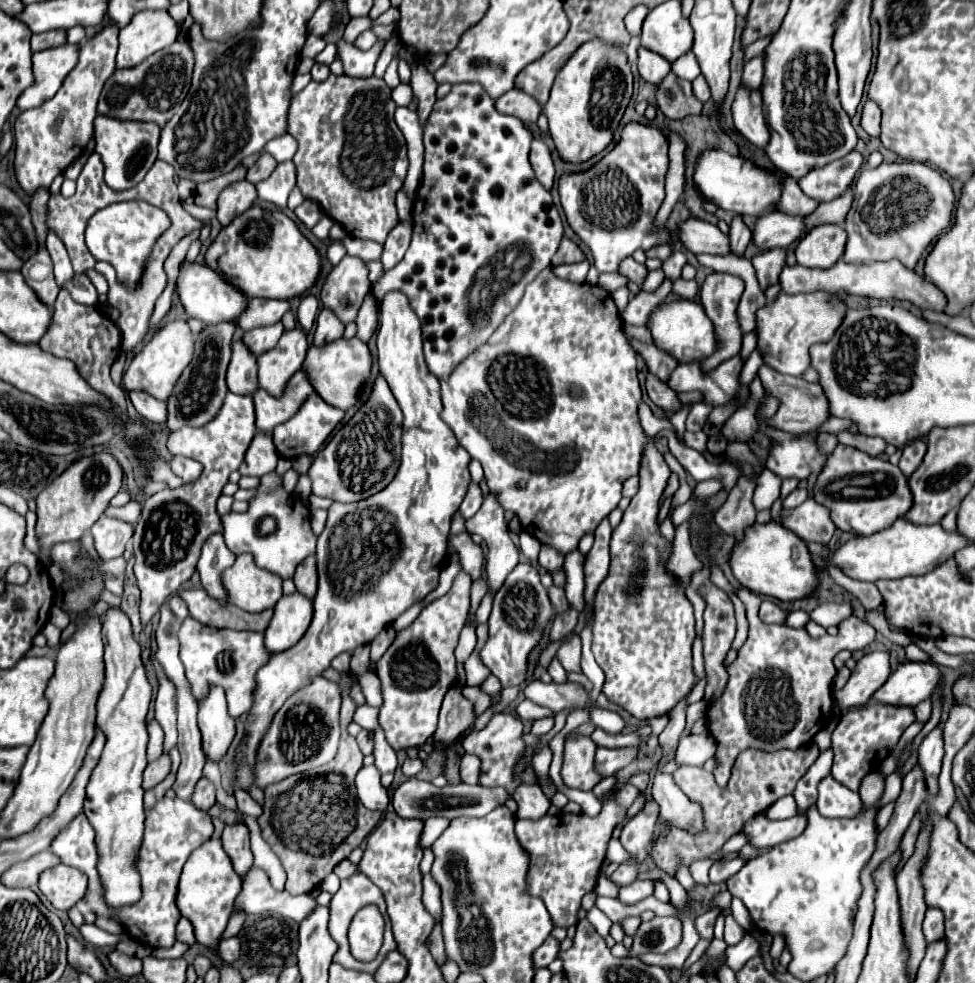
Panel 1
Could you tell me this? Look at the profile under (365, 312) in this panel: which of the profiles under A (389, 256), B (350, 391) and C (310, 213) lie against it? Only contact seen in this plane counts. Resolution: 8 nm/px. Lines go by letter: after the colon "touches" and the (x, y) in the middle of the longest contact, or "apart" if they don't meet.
A: apart
B: touches (361, 339)
C: apart

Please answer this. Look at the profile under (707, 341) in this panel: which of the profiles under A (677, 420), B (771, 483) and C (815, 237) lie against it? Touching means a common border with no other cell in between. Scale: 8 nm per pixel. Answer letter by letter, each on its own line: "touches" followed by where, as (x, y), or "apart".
A: apart
B: apart
C: apart

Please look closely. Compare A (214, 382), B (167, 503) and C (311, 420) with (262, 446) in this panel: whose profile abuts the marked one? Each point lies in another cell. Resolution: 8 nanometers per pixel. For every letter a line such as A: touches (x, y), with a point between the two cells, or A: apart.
A: apart
B: touches (246, 451)
C: touches (275, 446)

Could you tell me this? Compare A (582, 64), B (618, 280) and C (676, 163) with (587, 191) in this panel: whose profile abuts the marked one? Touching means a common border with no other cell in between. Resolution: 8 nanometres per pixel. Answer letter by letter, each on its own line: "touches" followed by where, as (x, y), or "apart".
A: touches (612, 143)
B: touches (608, 272)
C: touches (664, 186)

